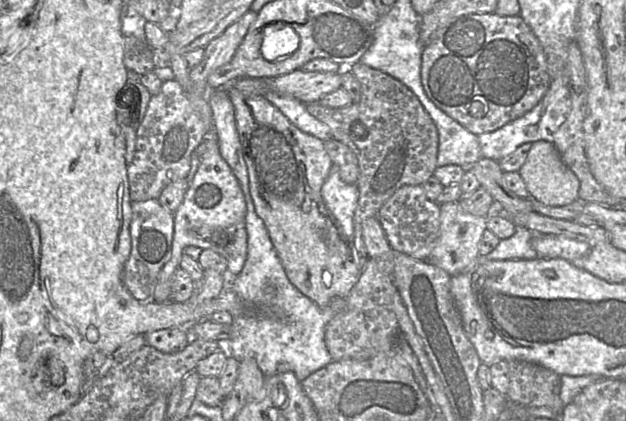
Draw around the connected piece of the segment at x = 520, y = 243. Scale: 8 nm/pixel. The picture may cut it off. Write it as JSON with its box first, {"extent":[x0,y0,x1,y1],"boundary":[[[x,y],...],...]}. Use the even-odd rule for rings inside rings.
{"extent":[481,226,538,260],"boundary":[[[516,226],[515,233],[499,244],[488,255],[481,256],[487,260],[531,260],[538,257],[532,245],[533,233],[525,227]]]}

